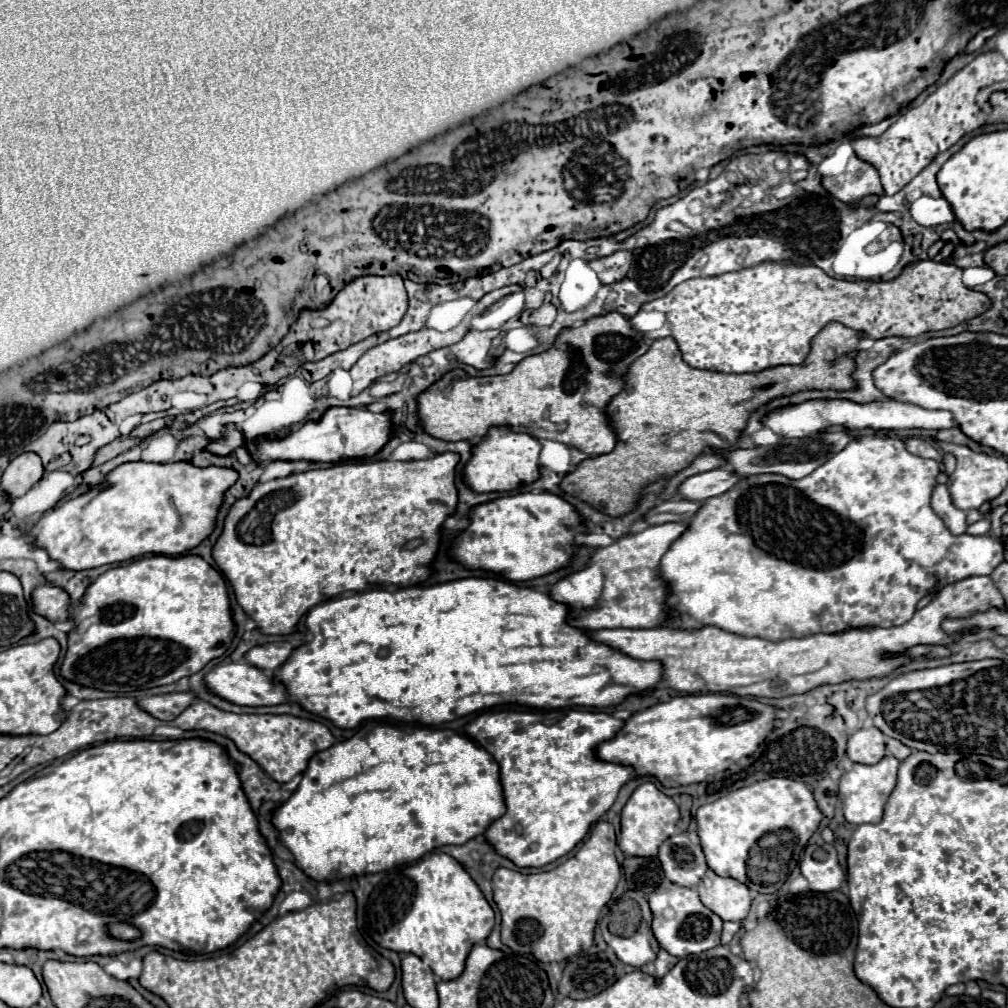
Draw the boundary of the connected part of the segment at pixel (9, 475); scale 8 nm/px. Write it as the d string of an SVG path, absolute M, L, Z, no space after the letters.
M23 452L9 462L7 470L3 472L1 486L13 500L23 496L35 482L39 482L43 472L45 468L41 464L41 458L35 452Z

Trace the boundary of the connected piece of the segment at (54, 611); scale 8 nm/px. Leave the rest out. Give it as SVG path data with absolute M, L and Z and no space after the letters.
M41 584L31 594L33 612L45 616L49 622L63 622L69 618L69 594L61 588Z

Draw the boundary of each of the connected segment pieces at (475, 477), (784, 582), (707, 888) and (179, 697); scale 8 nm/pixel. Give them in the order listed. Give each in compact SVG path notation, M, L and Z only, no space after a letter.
M493 426L487 430L487 434L479 440L473 442L471 446L471 458L463 466L463 482L475 490L475 492L511 492L517 490L523 484L531 484L533 480L539 478L539 452L541 452L541 442L525 432L513 432L509 426Z
M863 434L853 438L839 454L831 456L823 466L801 480L783 478L781 474L757 474L751 478L743 478L739 484L729 488L727 492L707 498L701 502L695 516L689 520L683 534L669 546L667 554L663 554L659 562L659 576L669 588L669 596L665 606L675 610L677 614L691 616L701 626L715 626L731 634L739 636L759 636L767 640L787 640L787 638L803 638L817 632L839 632L847 626L875 626L875 628L891 628L903 622L909 622L915 614L917 602L929 594L939 592L943 586L959 582L969 576L987 576L995 570L999 562L1005 560L1003 546L993 536L971 536L951 534L943 520L931 508L931 492L937 484L935 476L939 474L939 462L919 458L905 450L905 444L899 438L881 438L875 434Z
M707 870L697 884L697 892L701 902L721 916L721 920L741 922L749 914L751 892L735 878L723 878Z
M173 692L173 694L141 698L141 700L137 700L137 704L151 716L155 716L163 722L171 722L193 702L193 698L195 696L191 692Z

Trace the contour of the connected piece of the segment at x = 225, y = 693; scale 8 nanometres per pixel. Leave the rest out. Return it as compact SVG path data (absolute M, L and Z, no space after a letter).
M247 662L217 664L203 680L209 692L239 706L271 706L287 700L281 684Z

